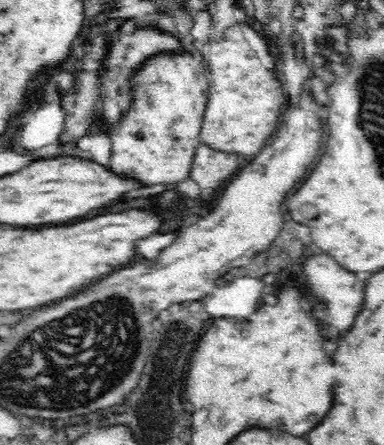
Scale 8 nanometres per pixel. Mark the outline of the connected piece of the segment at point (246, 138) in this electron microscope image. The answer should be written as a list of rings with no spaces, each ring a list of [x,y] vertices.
[[[216,38],[208,42],[210,90],[207,90],[199,140],[208,147],[236,153],[249,161],[276,130],[277,116],[284,102],[281,82],[274,72],[256,60],[256,56],[244,56],[244,60],[238,60],[238,54],[218,50],[218,42],[220,40]]]

